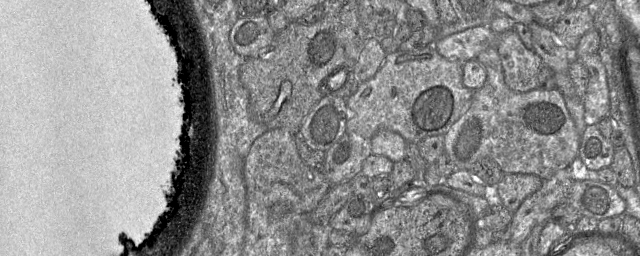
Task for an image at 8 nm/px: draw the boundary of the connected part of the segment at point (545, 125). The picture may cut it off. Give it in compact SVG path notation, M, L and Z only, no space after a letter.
M495 48L482 51L476 60L486 70L486 81L479 90L474 91L468 109L443 135L444 152L456 168L469 170L479 159L489 157L503 173L532 174L548 179L558 170L570 167L578 158L580 134L566 107L565 97L557 87L552 90L535 88L528 92L516 92L504 81L501 60Z

